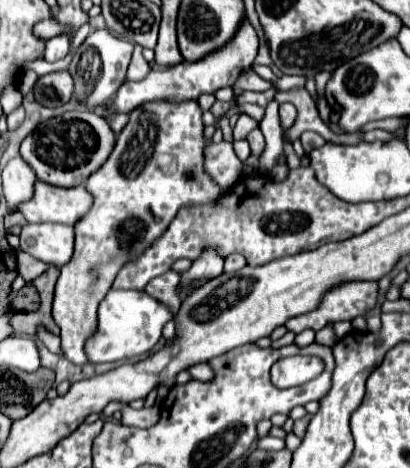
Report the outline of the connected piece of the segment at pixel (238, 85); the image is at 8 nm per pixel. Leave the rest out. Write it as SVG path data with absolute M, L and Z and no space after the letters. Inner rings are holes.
M252 68L243 72L237 82L233 85L233 90L235 93L235 101L239 98L243 91L255 91L262 92L273 87L272 83L261 79L257 73L253 71Z

